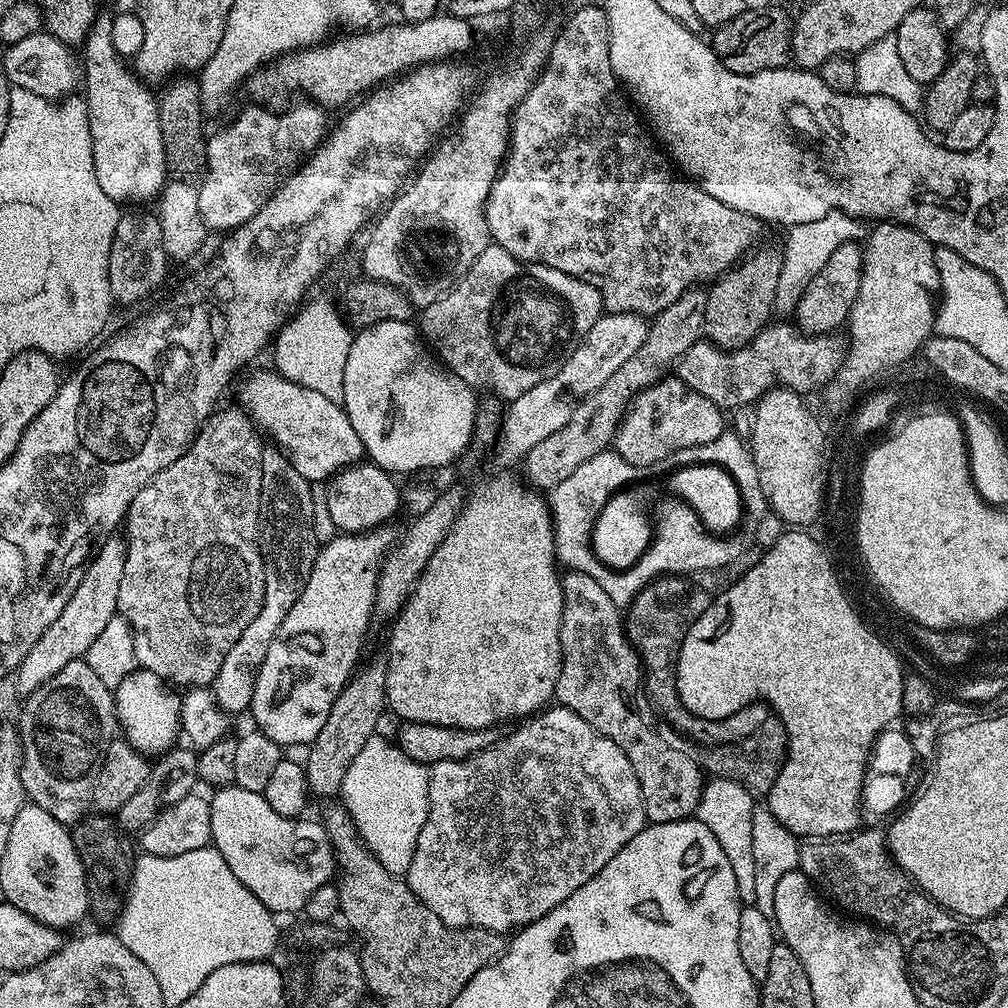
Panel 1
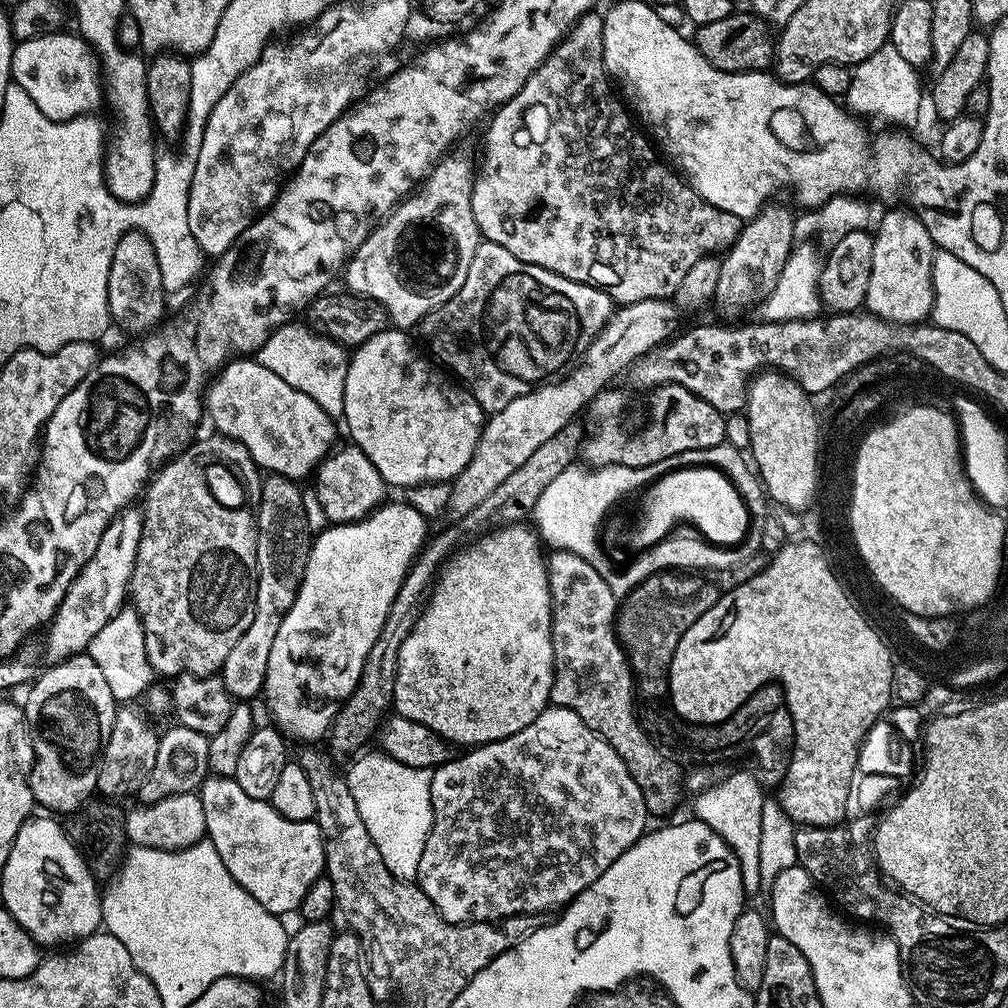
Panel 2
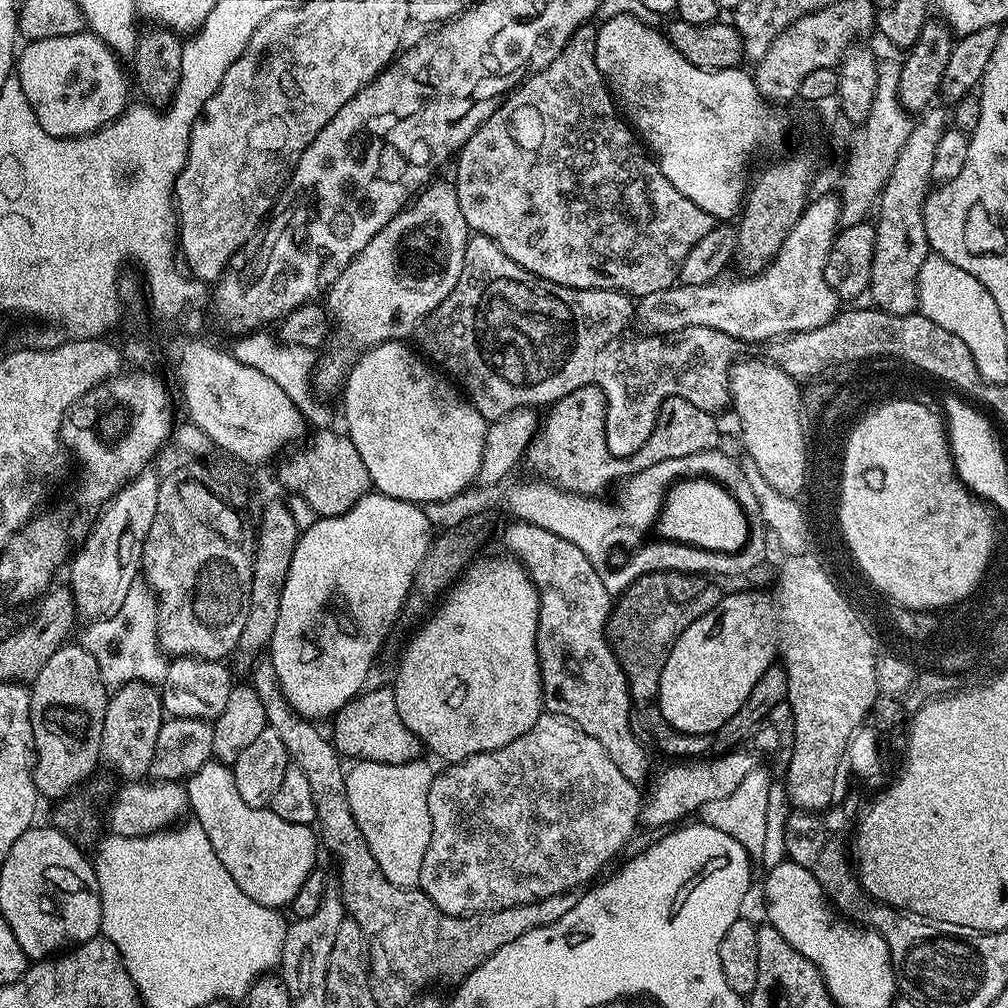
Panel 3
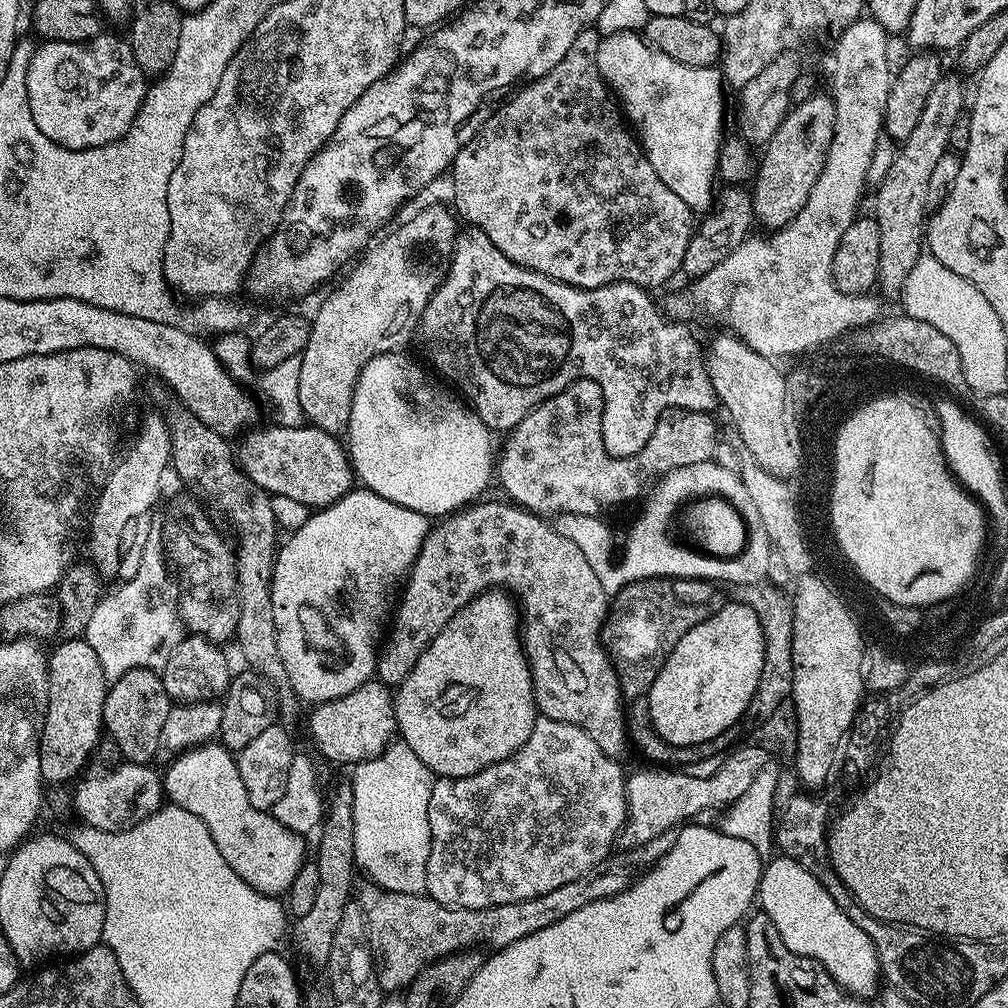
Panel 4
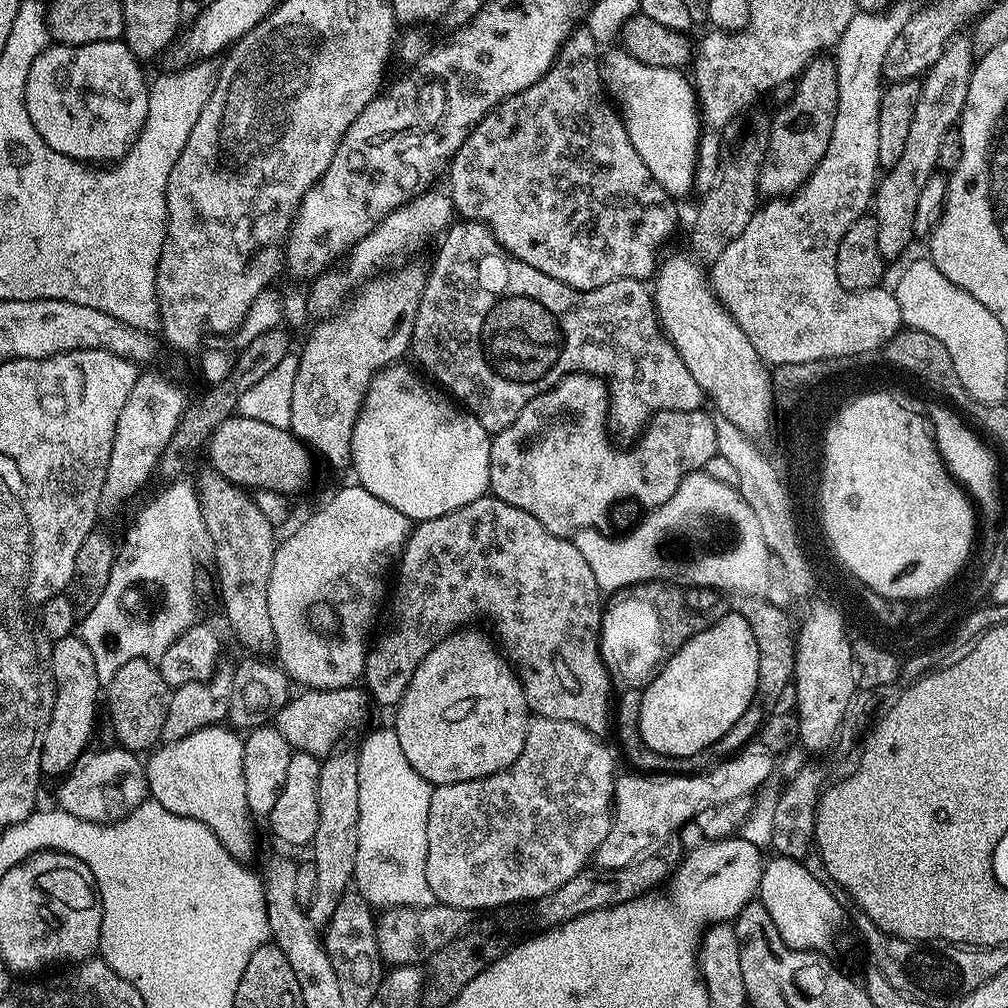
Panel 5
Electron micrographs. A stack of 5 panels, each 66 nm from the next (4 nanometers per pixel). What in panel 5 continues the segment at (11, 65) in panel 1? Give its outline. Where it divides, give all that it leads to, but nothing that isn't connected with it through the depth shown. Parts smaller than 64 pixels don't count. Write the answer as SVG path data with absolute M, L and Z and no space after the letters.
M123 39L89 44L53 43L32 60L24 87L26 114L30 114L30 122L34 122L34 130L42 134L46 146L58 150L58 154L66 154L71 160L89 166L121 160L142 130L148 113L149 81L144 80L140 68L143 68L141 61L136 59Z

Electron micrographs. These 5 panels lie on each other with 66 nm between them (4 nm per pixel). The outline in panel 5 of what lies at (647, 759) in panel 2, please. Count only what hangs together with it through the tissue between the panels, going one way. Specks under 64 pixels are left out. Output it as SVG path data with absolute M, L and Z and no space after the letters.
M486 494L458 510L450 510L450 514L442 514L433 520L419 521L409 531L408 541L404 543L404 548L399 554L398 567L395 569L395 572L396 585L393 588L391 585L390 599L386 604L386 612L388 608L388 625L385 626L384 633L377 640L375 637L371 641L368 657L364 663L362 684L369 697L375 703L377 700L378 703L389 704L389 706L399 704L402 694L406 690L414 670L422 662L422 658L426 658L426 654L430 654L430 650L434 650L434 646L438 646L440 640L444 640L454 632L461 631L467 625L464 623L467 620L474 619L477 612L480 616L489 616L492 619L492 624L496 627L497 637L495 636L495 639L502 645L503 651L506 653L507 659L510 661L516 675L520 677L520 682L524 686L526 702L529 709L536 716L574 722L598 737L603 737L607 728L609 731L610 704L608 708L608 695L614 691L614 685L608 675L608 667L604 665L600 642L599 630L600 617L602 615L602 600L600 604L600 599L602 599L602 593L600 587L594 582L594 574L590 571L586 558L582 558L581 552L578 551L578 546L571 539L550 534L550 530L546 530L546 526L542 526L542 522L538 522L538 518L534 518L532 514L526 514L526 510L518 510L518 506L510 506L510 502L502 502L497 496Z

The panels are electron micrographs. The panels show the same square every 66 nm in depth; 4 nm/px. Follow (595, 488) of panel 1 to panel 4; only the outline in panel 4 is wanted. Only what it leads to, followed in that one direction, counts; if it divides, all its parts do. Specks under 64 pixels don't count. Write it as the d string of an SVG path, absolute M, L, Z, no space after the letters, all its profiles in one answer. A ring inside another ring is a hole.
M713 459L706 462L694 462L694 466L678 466L676 470L670 470L655 481L654 487L647 496L648 501L644 504L644 513L633 522L632 529L628 532L628 541L623 541L622 544L624 553L618 554L616 558L612 556L614 556L614 549L618 547L618 540L612 537L611 526L603 524L600 516L583 516L566 512L557 519L560 521L555 521L554 527L566 538L570 538L570 542L574 542L578 550L582 550L586 562L590 562L594 574L598 574L598 582L602 582L607 592L615 594L626 585L633 584L635 580L668 578L671 577L671 572L676 572L679 568L684 568L688 576L696 575L704 580L722 580L721 582L727 583L755 583L758 578L766 576L768 552L765 548L764 528L761 527L756 508L752 507L748 492L744 490L743 478L739 471L720 466ZM708 488L714 492L726 494L740 506L740 510L746 512L748 522L750 522L750 526L742 530L746 538L746 554L740 554L738 558L720 560L720 558L710 558L714 554L708 554L708 548L696 552L683 552L682 545L678 544L674 538L670 538L668 532L664 532L666 520L670 512L676 508L676 504L690 490L704 492Z

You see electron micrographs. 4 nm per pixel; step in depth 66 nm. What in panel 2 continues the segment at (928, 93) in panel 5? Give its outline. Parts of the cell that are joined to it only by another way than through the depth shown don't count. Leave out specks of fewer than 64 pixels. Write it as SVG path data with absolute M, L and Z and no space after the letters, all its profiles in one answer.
M900 206L893 208L896 209L881 218L880 229L875 229L872 238L874 258L870 262L870 286L866 286L863 307L887 323L927 321L932 310L934 245L926 226L912 211Z

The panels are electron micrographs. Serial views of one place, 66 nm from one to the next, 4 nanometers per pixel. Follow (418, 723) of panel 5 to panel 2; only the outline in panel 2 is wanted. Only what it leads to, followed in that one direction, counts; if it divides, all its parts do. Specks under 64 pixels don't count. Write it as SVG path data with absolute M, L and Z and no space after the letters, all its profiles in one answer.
M527 523L505 524L477 535L471 542L457 548L443 563L430 591L426 603L420 610L413 628L402 642L398 652L397 676L394 678L392 704L397 716L405 716L414 722L422 722L434 734L438 734L453 746L479 746L498 742L502 738L510 738L510 734L518 734L518 730L526 730L538 714L549 707L552 698L552 679L554 678L554 654L552 650L552 595L548 585L548 565L542 551L542 541Z

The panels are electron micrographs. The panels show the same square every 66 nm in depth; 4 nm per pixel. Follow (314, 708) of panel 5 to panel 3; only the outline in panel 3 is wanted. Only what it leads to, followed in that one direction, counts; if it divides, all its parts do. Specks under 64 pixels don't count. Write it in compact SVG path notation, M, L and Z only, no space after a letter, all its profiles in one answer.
M391 687L371 688L355 696L331 717L332 745L339 750L341 757L353 756L351 759L356 762L369 760L379 764L408 764L411 760L421 759L420 739L406 726L406 722L402 722L398 714L395 691Z

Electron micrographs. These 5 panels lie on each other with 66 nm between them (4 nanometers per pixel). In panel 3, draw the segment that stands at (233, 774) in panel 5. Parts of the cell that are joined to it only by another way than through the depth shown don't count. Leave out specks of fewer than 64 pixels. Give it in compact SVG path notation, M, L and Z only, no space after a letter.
M209 762L193 776L188 777L186 781L188 789L188 807L191 815L195 818L197 823L200 823L202 830L206 830L206 838L210 838L210 846L214 846L214 854L218 854L218 862L222 862L222 866L226 866L226 870L230 870L230 878L234 878L234 882L238 882L238 890L242 890L242 894L246 894L246 898L254 898L254 902L258 902L267 908L274 908L277 910L284 910L291 905L293 898L298 894L298 890L302 887L302 882L306 880L307 876L317 867L316 862L316 848L318 849L318 836L309 825L295 824L294 822L286 822L282 818L278 818L278 814L272 812L271 807L266 808L251 808L246 806L246 802L242 802L242 794L238 794L238 786L234 786L234 778L232 777L232 769L227 764L219 762Z

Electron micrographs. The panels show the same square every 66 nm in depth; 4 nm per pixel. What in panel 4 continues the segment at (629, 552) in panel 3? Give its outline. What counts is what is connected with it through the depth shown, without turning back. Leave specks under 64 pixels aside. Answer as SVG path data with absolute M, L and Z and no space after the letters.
M708 488L704 492L690 490L670 512L664 532L668 532L670 538L682 545L683 552L696 552L708 548L708 554L714 554L710 558L728 560L746 554L746 538L742 534L746 526L750 526L746 512L740 510L740 506L726 494Z

